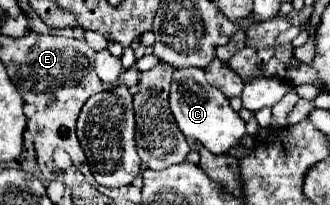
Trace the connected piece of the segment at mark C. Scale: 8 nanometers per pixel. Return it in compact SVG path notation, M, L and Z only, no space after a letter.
M179 68L173 72L169 108L177 120L177 126L189 140L201 142L213 154L225 154L229 148L239 144L239 138L245 136L245 122L229 106L229 100L205 80L201 68Z

